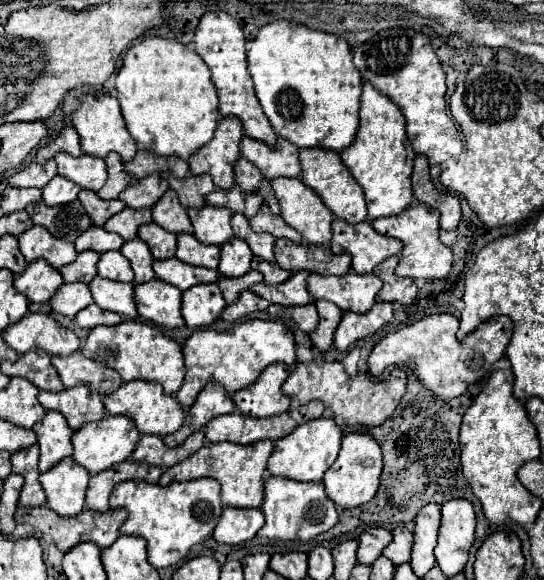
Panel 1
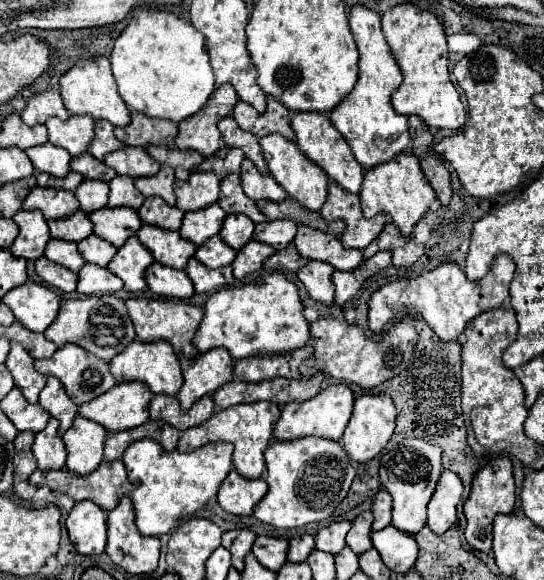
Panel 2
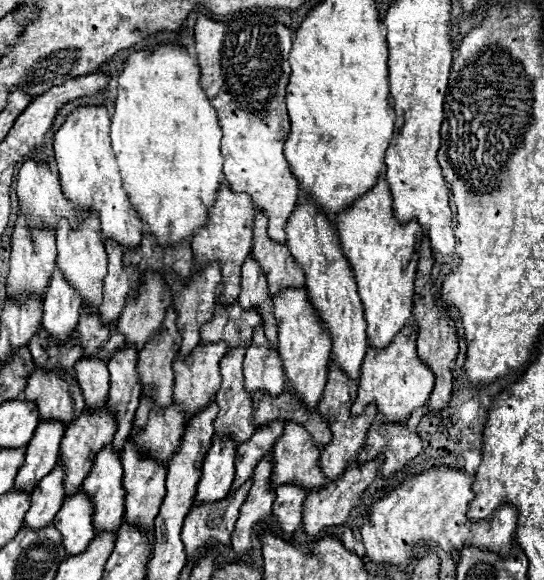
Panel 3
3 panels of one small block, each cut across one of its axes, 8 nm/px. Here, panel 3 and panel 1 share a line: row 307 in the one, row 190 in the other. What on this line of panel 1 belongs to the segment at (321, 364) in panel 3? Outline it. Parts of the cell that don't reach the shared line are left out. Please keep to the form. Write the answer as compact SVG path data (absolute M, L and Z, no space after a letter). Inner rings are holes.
M276 178L272 182L272 190L278 198L280 210L282 210L282 218L286 220L286 224L290 224L296 232L300 232L304 244L310 246L328 246L330 238L332 238L332 212L324 206L324 202L320 200L320 196L308 188L302 180L298 178Z

